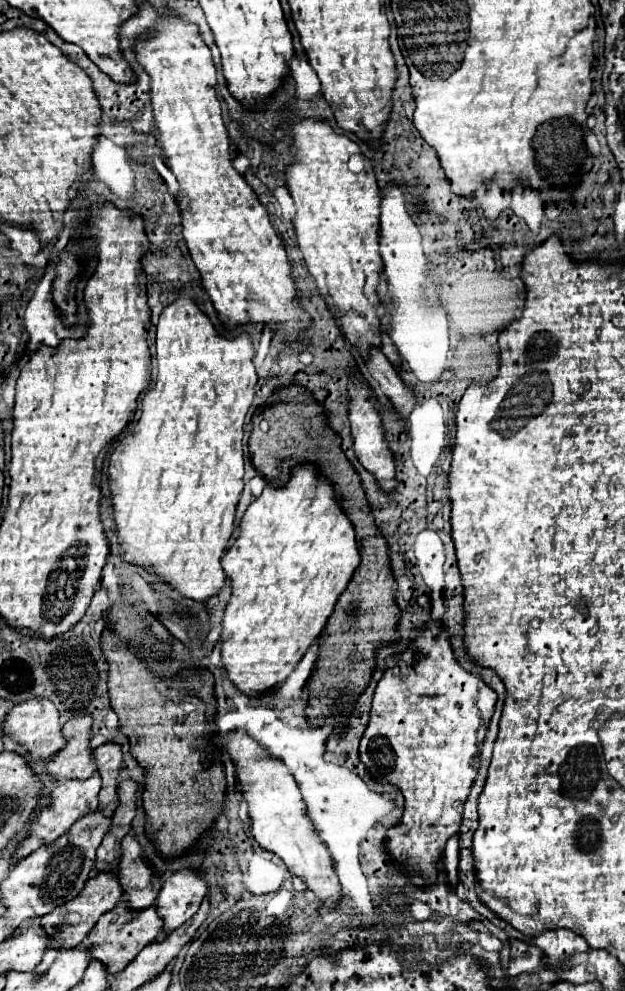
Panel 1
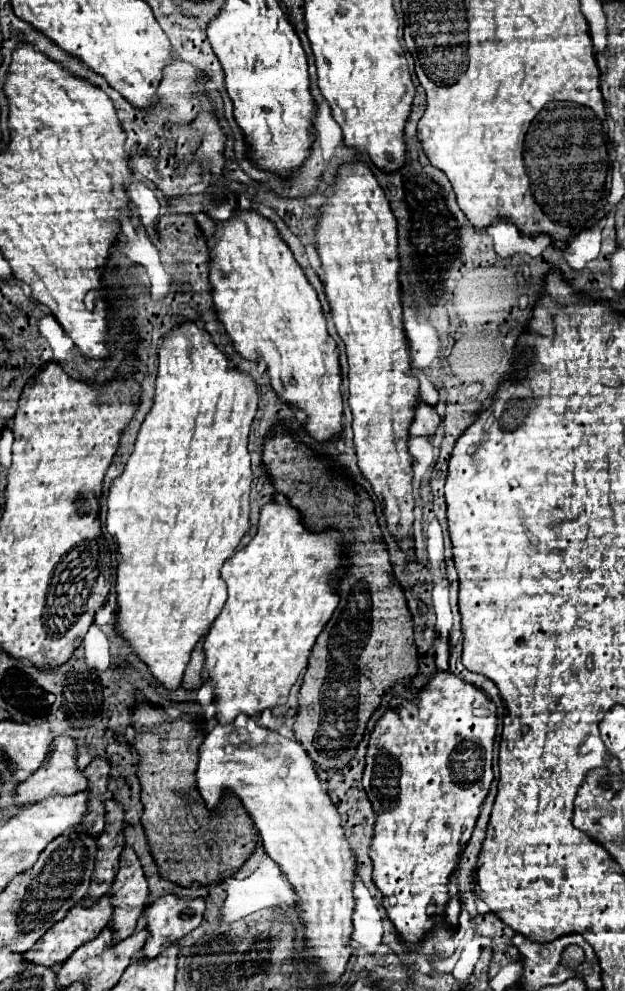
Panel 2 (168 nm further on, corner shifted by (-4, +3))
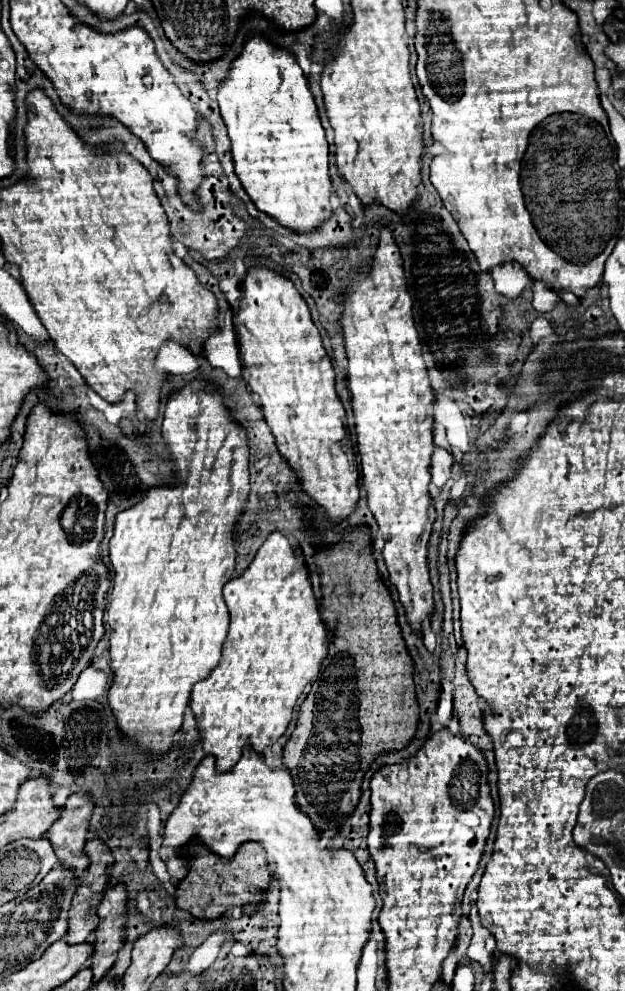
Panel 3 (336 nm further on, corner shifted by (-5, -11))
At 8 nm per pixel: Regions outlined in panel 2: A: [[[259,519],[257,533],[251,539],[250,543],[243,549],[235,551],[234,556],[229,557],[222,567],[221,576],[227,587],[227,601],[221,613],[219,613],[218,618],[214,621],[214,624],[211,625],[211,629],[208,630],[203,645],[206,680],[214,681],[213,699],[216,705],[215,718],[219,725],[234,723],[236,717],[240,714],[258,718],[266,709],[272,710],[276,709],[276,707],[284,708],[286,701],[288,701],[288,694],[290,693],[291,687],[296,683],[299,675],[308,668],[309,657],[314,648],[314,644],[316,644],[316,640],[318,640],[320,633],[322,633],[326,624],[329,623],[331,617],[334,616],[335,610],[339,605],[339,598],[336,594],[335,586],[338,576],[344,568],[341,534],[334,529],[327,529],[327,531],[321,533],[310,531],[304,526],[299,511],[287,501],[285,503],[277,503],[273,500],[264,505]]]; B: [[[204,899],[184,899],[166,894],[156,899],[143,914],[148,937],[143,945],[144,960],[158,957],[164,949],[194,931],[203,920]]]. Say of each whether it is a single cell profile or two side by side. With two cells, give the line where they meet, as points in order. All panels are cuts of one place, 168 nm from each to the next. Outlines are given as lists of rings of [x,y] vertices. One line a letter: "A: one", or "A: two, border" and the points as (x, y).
A: one
B: one

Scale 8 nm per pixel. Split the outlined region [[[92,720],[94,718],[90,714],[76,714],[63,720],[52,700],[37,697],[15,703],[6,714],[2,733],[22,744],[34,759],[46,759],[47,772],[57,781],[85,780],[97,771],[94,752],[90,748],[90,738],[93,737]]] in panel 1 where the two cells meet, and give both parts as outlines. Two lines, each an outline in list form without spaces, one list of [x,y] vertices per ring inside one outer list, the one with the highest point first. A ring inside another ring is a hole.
[[[37,697],[15,703],[15,706],[6,714],[2,733],[22,744],[34,759],[49,760],[67,744],[66,737],[61,733],[62,722],[60,711],[56,709],[52,700]]]
[[[76,714],[63,720],[61,733],[66,737],[67,744],[52,759],[47,760],[47,772],[57,781],[62,782],[62,780],[67,779],[85,780],[97,771],[94,752],[90,748],[90,738],[93,737],[92,720],[94,718],[90,714]]]

